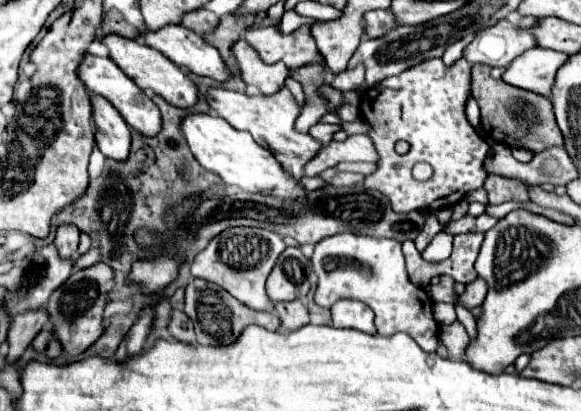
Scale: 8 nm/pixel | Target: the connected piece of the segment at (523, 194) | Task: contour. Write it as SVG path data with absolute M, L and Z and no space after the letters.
M488 175L484 189L488 193L490 203L504 203L504 201L516 201L516 203L530 203L528 187L518 179L508 179L502 175Z

